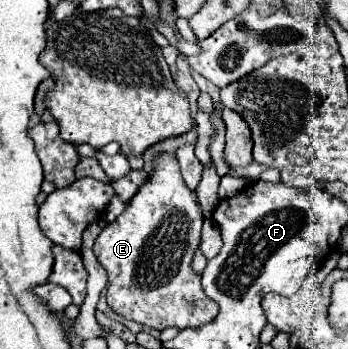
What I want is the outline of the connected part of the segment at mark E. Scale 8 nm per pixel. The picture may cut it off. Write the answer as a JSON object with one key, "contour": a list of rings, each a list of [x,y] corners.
{"contour":[[[159,153],[153,159],[153,171],[147,181],[139,187],[139,191],[127,203],[127,209],[107,225],[101,235],[95,239],[93,253],[99,263],[105,267],[109,277],[107,287],[107,303],[113,311],[143,323],[147,327],[163,331],[165,327],[201,327],[217,317],[217,301],[205,297],[201,287],[201,277],[191,271],[191,259],[199,247],[199,235],[203,225],[203,211],[197,201],[197,193],[191,191],[183,177],[179,161],[173,153]]]}

